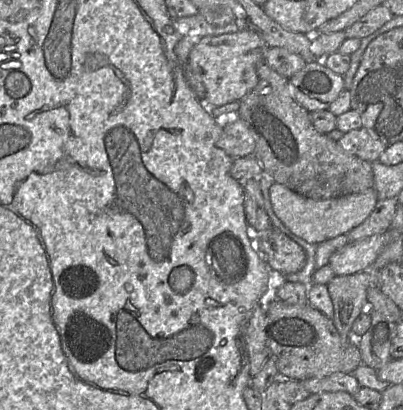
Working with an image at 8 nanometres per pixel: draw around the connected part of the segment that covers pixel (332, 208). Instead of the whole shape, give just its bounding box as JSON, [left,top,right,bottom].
[269,183,378,245]

